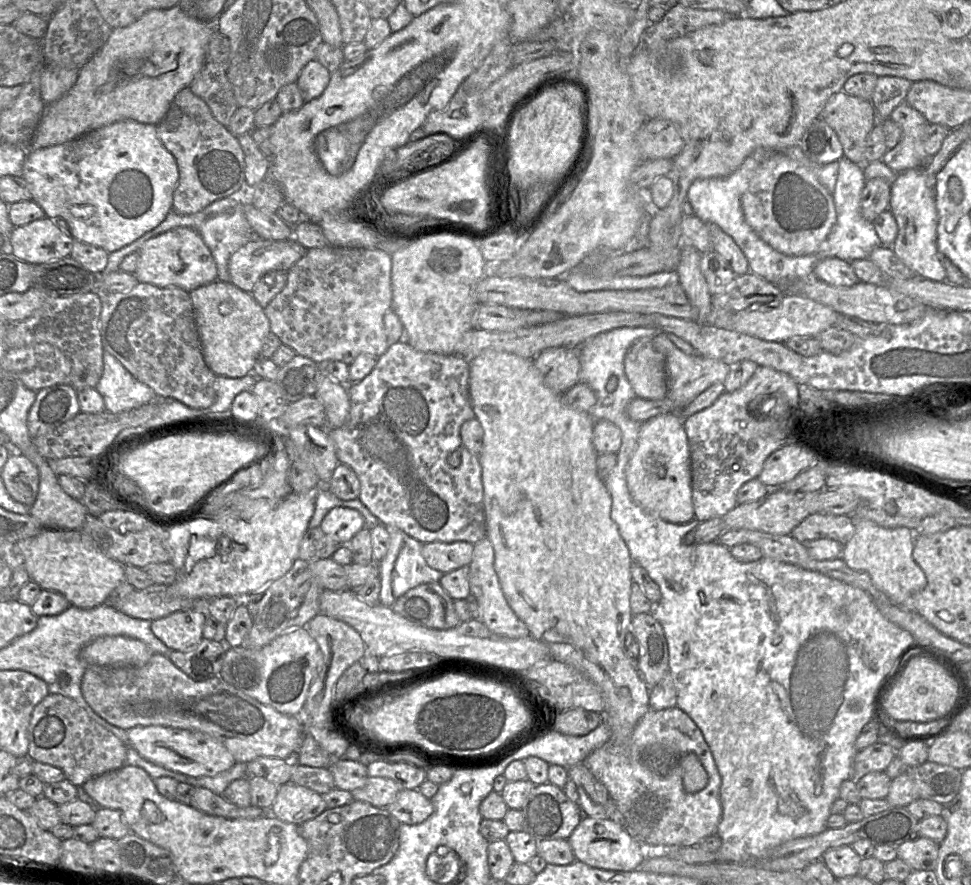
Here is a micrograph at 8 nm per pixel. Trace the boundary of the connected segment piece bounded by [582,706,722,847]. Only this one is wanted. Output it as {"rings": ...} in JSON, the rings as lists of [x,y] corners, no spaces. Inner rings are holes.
{"rings":[[[678,707],[664,710],[649,709],[636,724],[630,741],[626,745],[616,746],[605,743],[590,753],[582,762],[592,774],[607,788],[610,800],[619,812],[619,822],[623,824],[626,814],[649,813],[652,815],[653,828],[646,837],[645,847],[687,847],[697,845],[703,838],[717,834],[722,818],[720,798],[721,775],[715,759],[702,731],[691,717]],[[694,753],[700,759],[708,774],[707,785],[699,792],[688,793],[683,786],[681,758]]]}

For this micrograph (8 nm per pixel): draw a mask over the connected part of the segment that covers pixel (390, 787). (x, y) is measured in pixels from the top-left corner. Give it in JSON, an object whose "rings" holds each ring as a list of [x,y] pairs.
{"rings":[[[368,777],[366,783],[351,791],[353,800],[367,802],[378,808],[385,808],[395,801],[402,786],[389,778]]]}

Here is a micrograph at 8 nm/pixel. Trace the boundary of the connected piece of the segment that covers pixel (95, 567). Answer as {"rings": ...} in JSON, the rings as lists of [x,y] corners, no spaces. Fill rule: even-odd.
{"rings":[[[43,528],[37,535],[16,544],[24,556],[24,567],[31,581],[35,581],[44,590],[62,594],[71,606],[81,609],[100,606],[126,581],[124,565],[106,556],[90,536],[81,530]]]}

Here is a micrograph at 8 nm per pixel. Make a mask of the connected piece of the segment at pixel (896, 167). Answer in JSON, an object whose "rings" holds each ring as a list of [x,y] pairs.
{"rings":[[[902,103],[888,118],[902,128],[903,136],[894,148],[884,154],[881,161],[896,173],[924,167],[930,159],[923,142],[928,125],[925,117],[907,103]]]}

